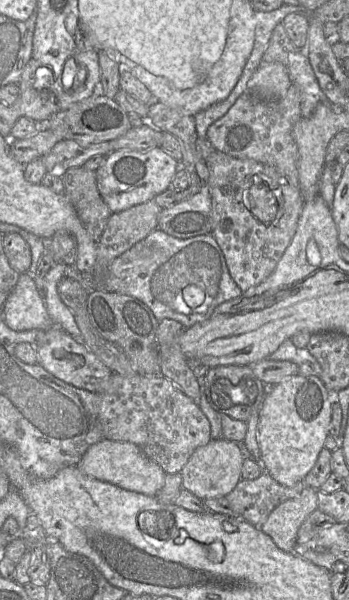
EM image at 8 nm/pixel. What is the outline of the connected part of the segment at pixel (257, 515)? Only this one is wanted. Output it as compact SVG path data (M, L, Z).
M263 472L254 480L241 479L225 497L235 514L259 527L275 507L286 500L298 498L306 487L309 486L303 480L292 487L283 486Z

